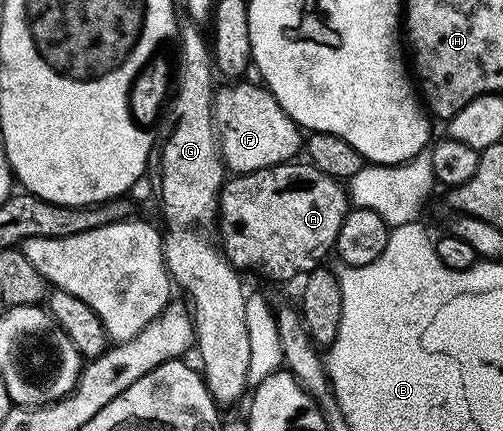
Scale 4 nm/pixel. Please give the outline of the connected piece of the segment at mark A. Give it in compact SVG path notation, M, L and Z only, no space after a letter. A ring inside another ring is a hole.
M299 163L270 165L267 169L240 173L224 180L219 193L217 241L227 262L236 269L256 269L275 281L291 281L320 268L322 261L319 260L334 250L337 231L341 231L341 223L345 223L349 212L348 190L340 178L325 175L325 171L313 164L295 164Z

